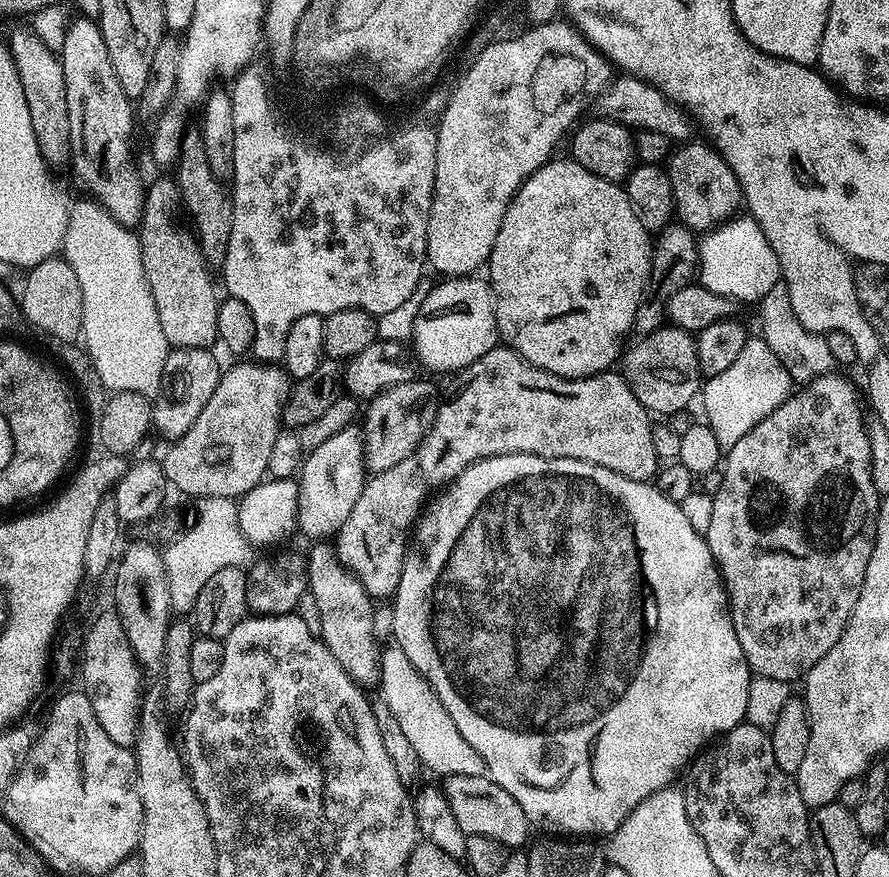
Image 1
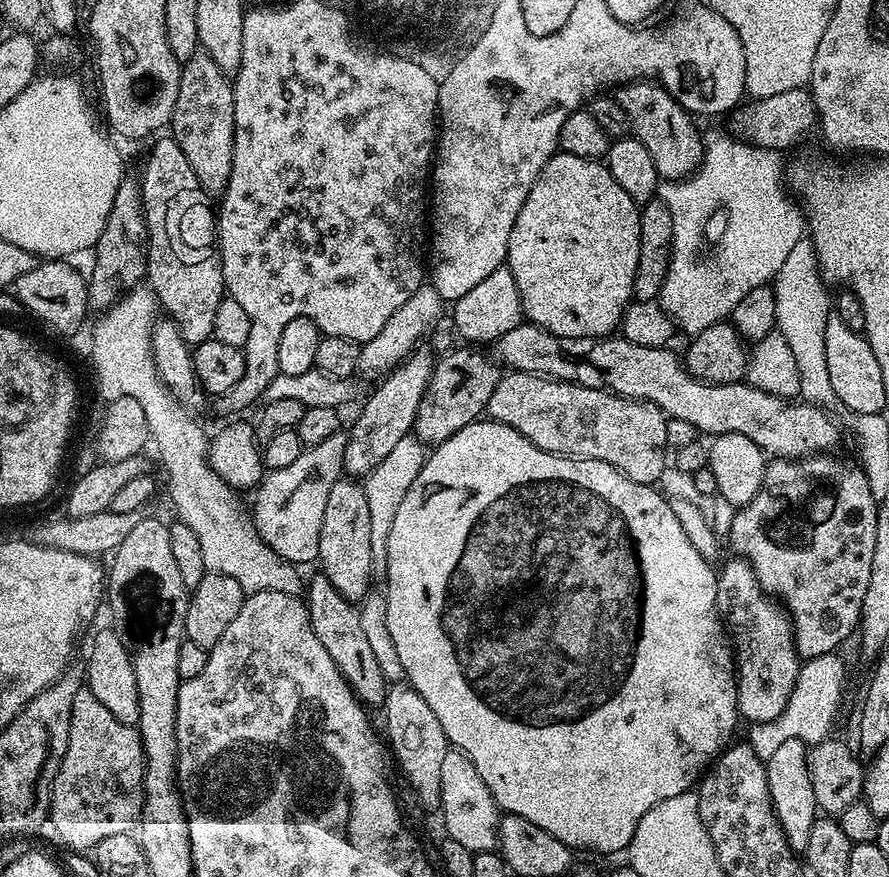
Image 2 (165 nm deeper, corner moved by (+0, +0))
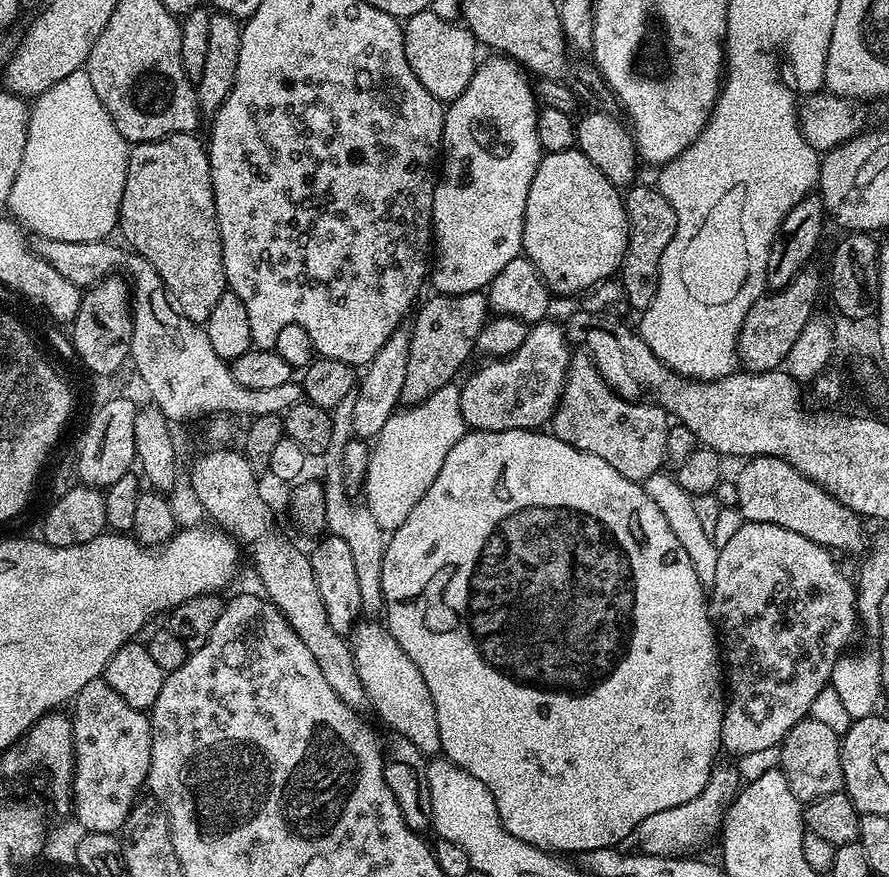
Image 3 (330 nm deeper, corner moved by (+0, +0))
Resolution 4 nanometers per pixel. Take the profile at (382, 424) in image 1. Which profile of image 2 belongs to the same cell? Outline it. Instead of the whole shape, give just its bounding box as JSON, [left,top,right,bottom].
[414,347,502,446]

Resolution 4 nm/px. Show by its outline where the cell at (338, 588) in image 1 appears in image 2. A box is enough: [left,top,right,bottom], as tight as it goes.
[318,478,374,602]

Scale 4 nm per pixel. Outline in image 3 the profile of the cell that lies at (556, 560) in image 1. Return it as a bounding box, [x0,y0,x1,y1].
[382,428,726,854]

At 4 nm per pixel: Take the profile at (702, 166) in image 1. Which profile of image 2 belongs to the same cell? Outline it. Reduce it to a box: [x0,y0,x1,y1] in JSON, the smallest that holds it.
[614,80,705,181]

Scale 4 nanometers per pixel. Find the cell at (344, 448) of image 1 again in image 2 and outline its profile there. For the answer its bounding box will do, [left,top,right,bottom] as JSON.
[344,345,435,478]

